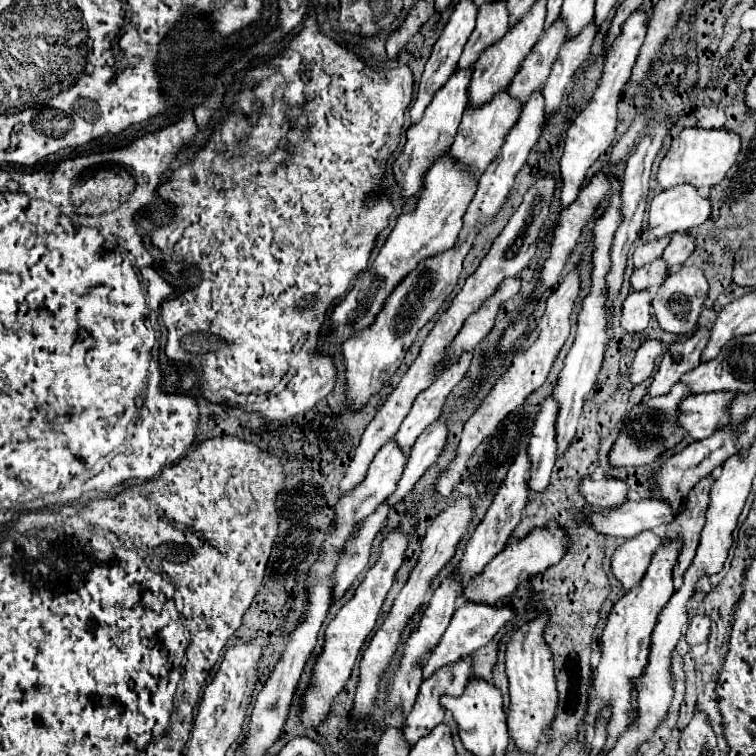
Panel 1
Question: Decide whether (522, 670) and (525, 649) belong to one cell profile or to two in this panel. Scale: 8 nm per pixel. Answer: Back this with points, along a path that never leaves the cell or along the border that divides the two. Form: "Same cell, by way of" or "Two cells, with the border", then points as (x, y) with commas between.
Same cell, by way of (527, 658)

